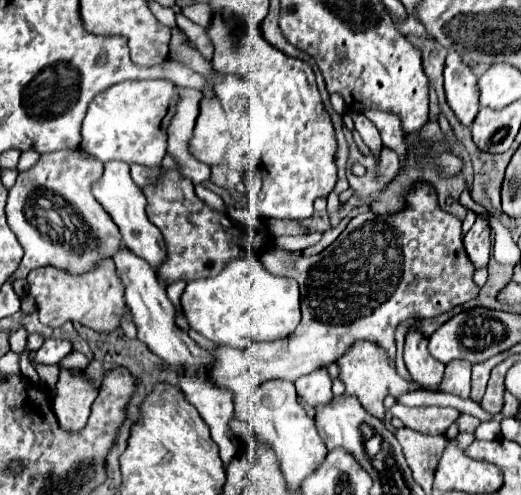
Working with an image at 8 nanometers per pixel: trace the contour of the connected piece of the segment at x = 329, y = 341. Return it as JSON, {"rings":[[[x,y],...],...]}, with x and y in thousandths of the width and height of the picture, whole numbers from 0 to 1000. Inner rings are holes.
{"rings":[[[795,368],[779,388],[775,404],[779,416],[768,428],[722,436],[714,424],[702,424],[699,432],[676,440],[664,465],[607,517],[576,517],[572,525],[557,525],[545,505],[526,505],[511,509],[499,521],[514,549],[564,562],[576,574],[580,646],[557,679],[518,695],[484,695],[468,707],[418,699],[418,707],[411,711],[415,735],[407,743],[407,760],[415,776],[449,792],[453,844],[476,844],[476,828],[464,828],[464,804],[488,792],[503,772],[522,764],[564,772],[591,752],[626,743],[630,735],[660,719],[660,711],[668,711],[668,703],[676,703],[683,687],[714,687],[718,695],[729,695],[729,703],[737,703],[745,711],[745,723],[756,731],[756,671],[768,651],[783,642],[845,638],[848,630],[868,626],[871,618],[891,614],[894,606],[917,594],[917,578],[906,566],[906,525],[898,525],[898,513],[891,509],[887,493],[887,444],[845,420],[841,388],[821,368]]]}

